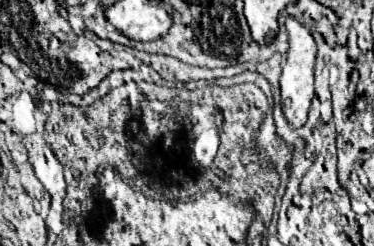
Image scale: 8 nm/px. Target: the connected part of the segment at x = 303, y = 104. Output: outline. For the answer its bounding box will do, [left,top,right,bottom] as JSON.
[281,18,315,128]

